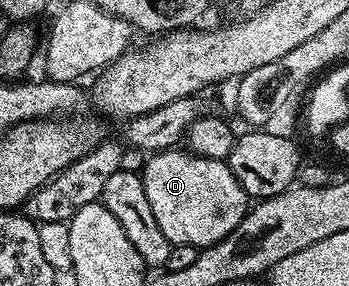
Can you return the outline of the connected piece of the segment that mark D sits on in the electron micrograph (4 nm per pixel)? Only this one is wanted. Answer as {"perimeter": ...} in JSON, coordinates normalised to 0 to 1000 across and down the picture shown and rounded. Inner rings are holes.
{"perimeter":[[[521,514],[470,521],[415,559],[418,580],[401,591],[413,682],[424,682],[436,752],[447,752],[447,780],[490,857],[547,857],[585,874],[642,836],[705,759],[705,671],[648,563],[564,549]]]}

